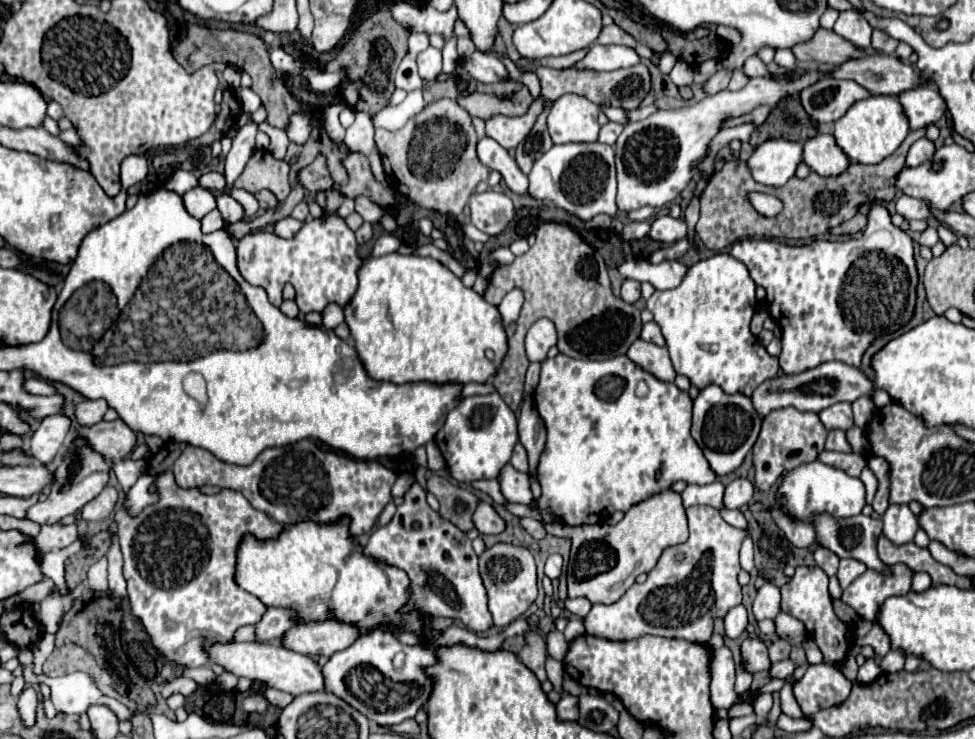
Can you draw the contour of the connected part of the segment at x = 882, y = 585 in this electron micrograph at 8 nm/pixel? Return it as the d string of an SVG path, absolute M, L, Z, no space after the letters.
M894 564L888 566L888 570L888 574L882 574L868 568L848 588L844 588L842 602L852 606L860 618L874 622L880 602L888 596L908 594L912 584L914 572L906 564Z

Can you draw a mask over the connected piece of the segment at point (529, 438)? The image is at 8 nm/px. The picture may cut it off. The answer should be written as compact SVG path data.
M528 396L524 400L524 404L520 406L520 416L518 416L518 436L520 442L524 444L526 452L528 452L528 460L530 460L530 472L536 474L536 466L538 466L538 458L544 450L544 442L546 442L546 428L544 422L540 420L534 400L532 396Z

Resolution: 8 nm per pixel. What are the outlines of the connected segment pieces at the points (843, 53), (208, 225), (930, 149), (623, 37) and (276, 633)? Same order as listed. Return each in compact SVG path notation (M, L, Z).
M820 28L814 34L812 42L804 42L800 46L794 46L792 52L800 62L814 62L814 64L822 64L822 62L844 64L848 60L856 60L862 56L880 54L872 46L870 48L858 48L852 42L844 40L842 36L834 34L832 30L824 30L824 28Z
M212 210L208 212L204 218L202 218L202 230L204 234L210 234L210 232L216 232L224 226L224 220L220 216L220 210Z
M920 138L912 144L912 148L908 150L908 156L906 156L906 166L920 166L924 164L926 160L932 158L934 154L934 142L928 140L928 138Z
M610 24L610 26L604 26L602 28L602 32L600 32L600 36L596 38L596 42L598 44L624 44L624 46L636 46L636 40L630 36L630 34L626 34L620 26L616 26L616 24Z
M268 608L264 612L264 616L260 618L260 622L256 624L256 642L278 642L284 634L284 630L288 630L288 626L298 624L296 618L292 618L292 614L288 614L288 610L272 610Z

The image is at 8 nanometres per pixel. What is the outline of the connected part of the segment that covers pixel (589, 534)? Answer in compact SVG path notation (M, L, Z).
M497 479L478 480L471 483L474 489L480 490L488 494L496 504L504 506L509 512L516 517L532 517L538 520L546 532L557 537L568 538L571 540L570 564L568 564L568 596L570 598L578 598L578 596L586 596L590 602L616 602L616 598L620 598L624 594L624 590L628 590L628 586L636 580L638 574L646 574L650 572L658 558L662 556L662 552L670 546L678 546L684 544L688 540L688 522L686 522L686 512L682 506L682 496L674 490L664 490L660 494L654 494L652 498L640 502L640 506L632 506L632 510L626 512L626 516L610 526L610 524L592 524L592 526L566 526L566 524L545 523L540 513L536 509L522 504L508 502L500 492L500 484Z

